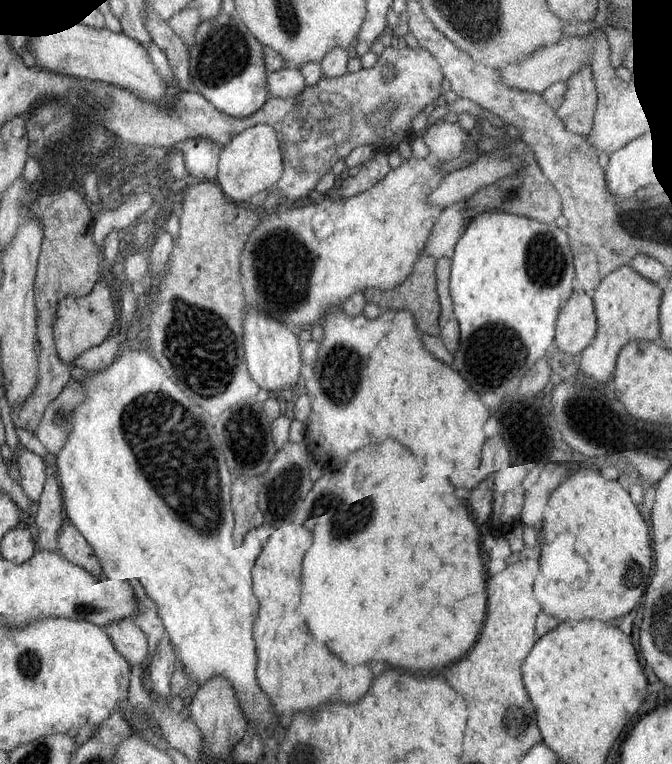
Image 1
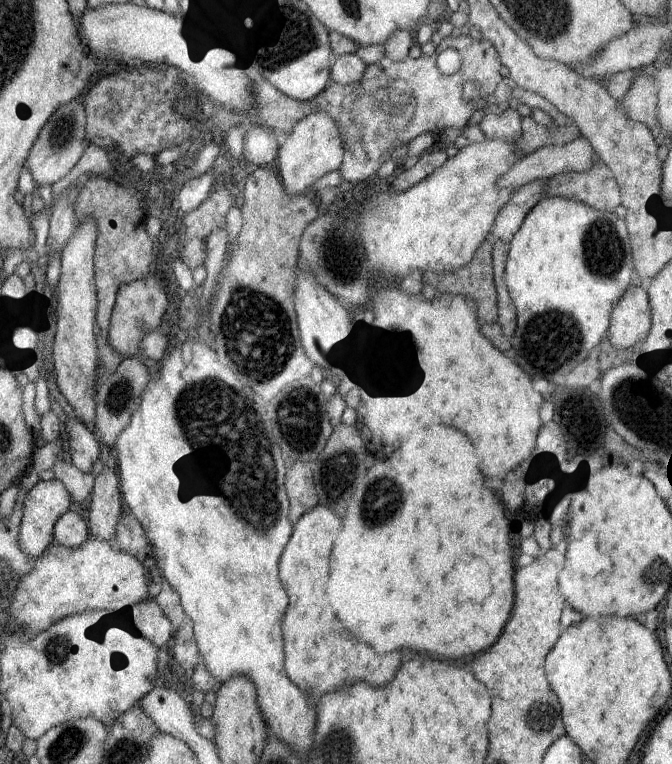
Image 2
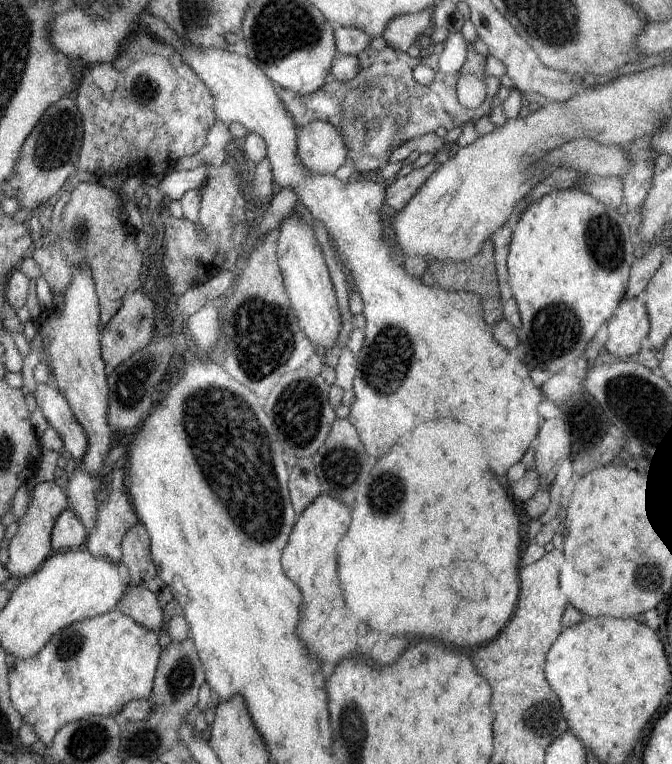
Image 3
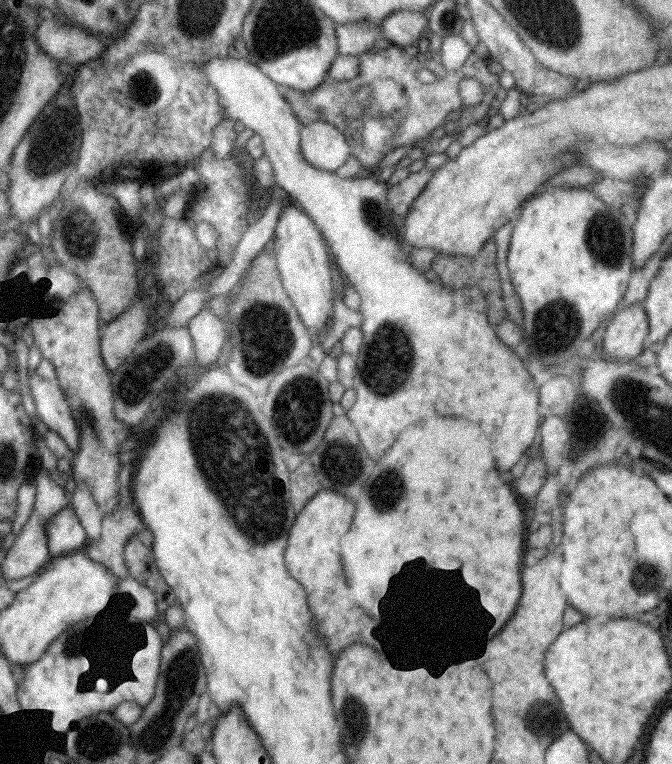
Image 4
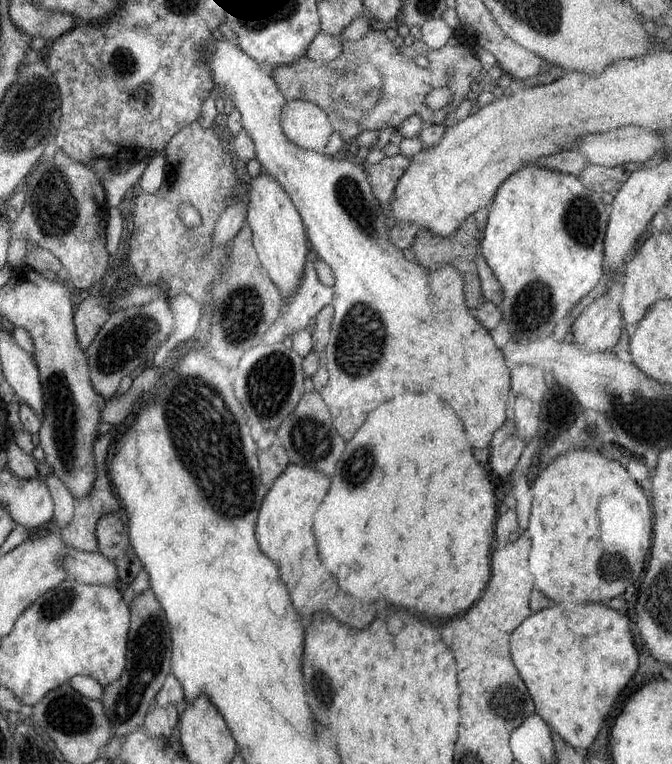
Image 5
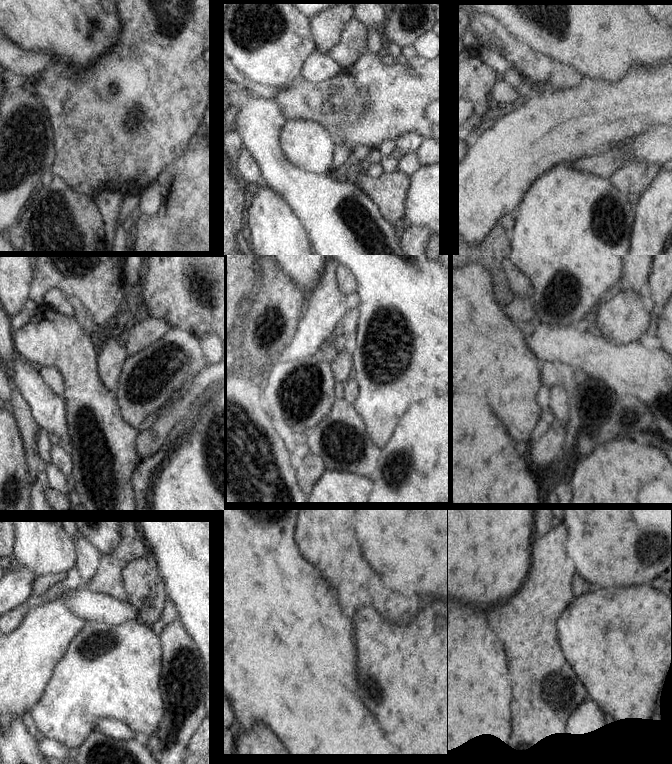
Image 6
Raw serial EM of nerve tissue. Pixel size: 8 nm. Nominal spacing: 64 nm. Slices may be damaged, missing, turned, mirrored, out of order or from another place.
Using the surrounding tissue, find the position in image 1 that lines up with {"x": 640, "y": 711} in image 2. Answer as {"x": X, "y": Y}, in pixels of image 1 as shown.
{"x": 616, "y": 715}

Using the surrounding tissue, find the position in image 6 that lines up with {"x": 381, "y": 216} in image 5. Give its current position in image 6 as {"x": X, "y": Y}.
{"x": 388, "y": 231}

